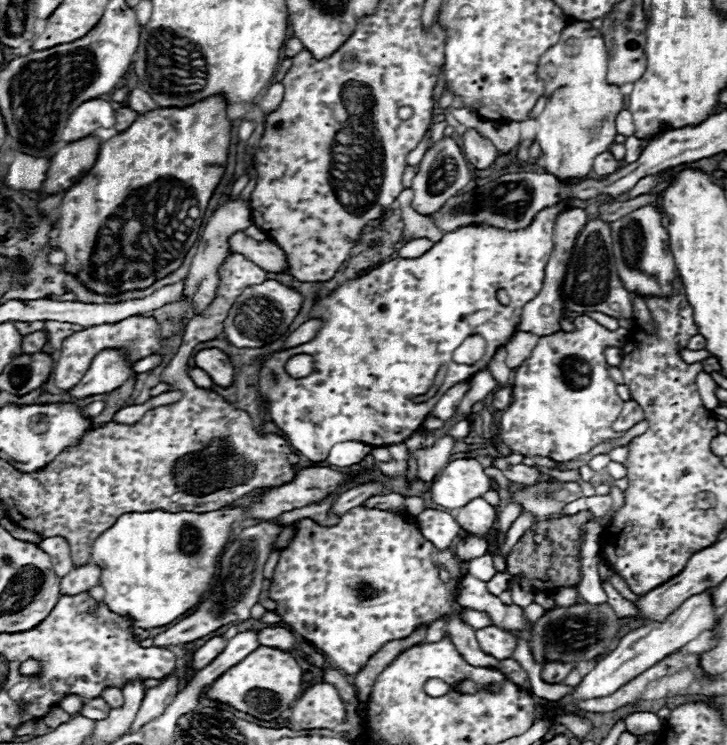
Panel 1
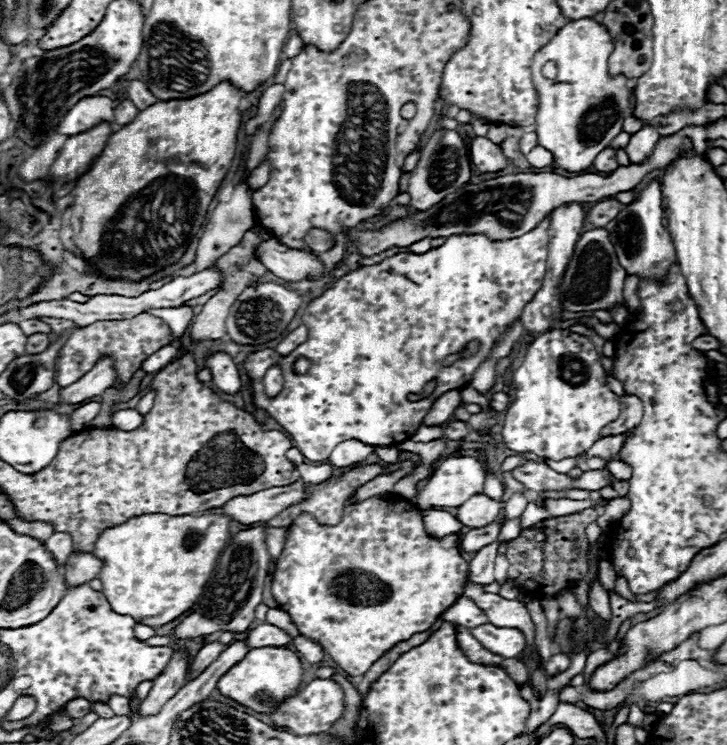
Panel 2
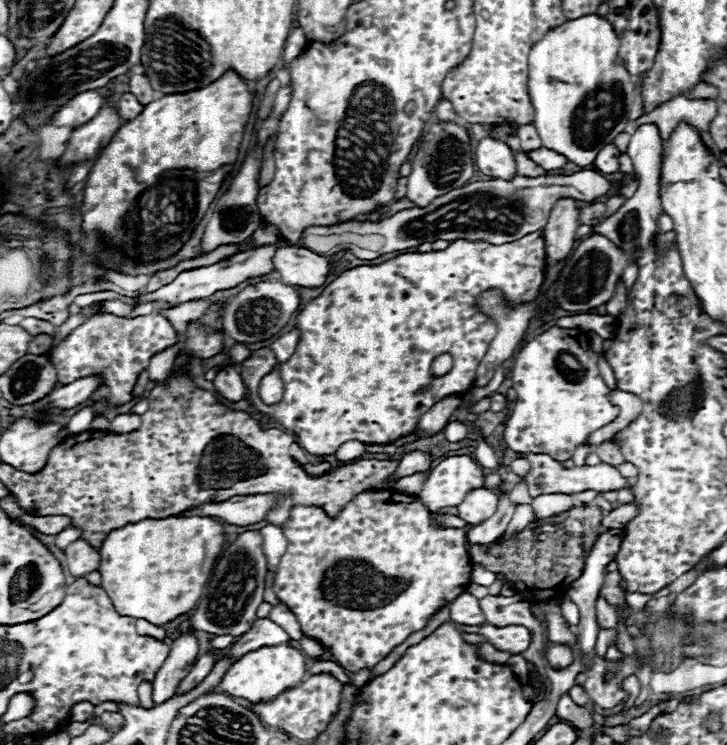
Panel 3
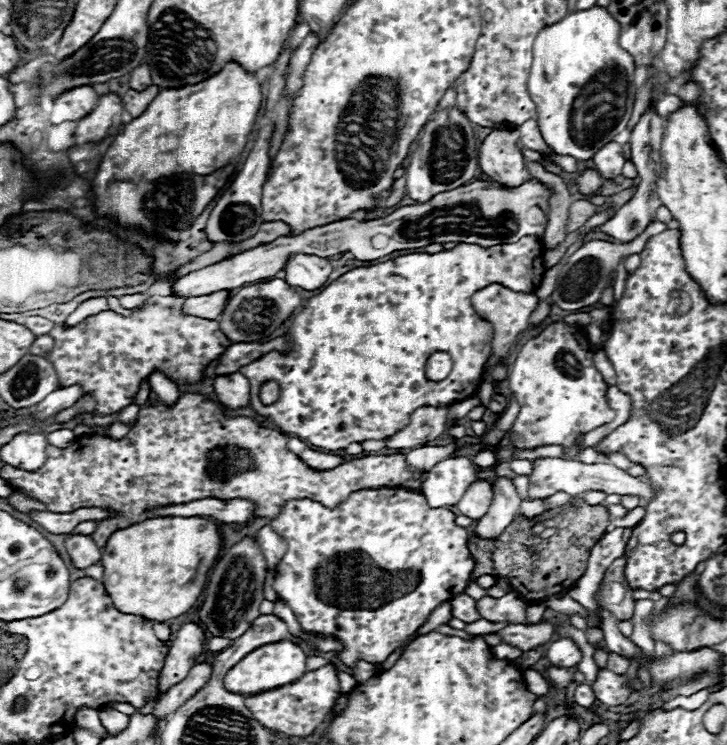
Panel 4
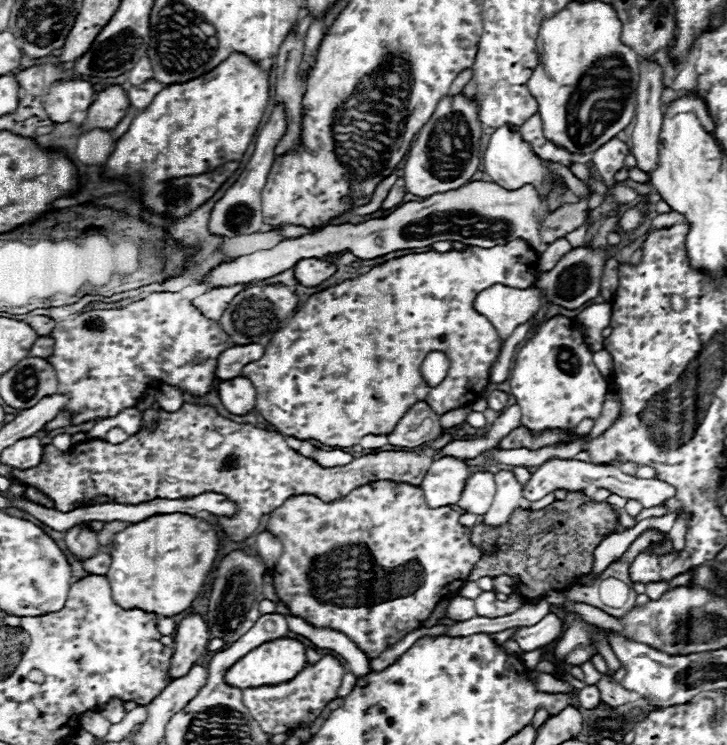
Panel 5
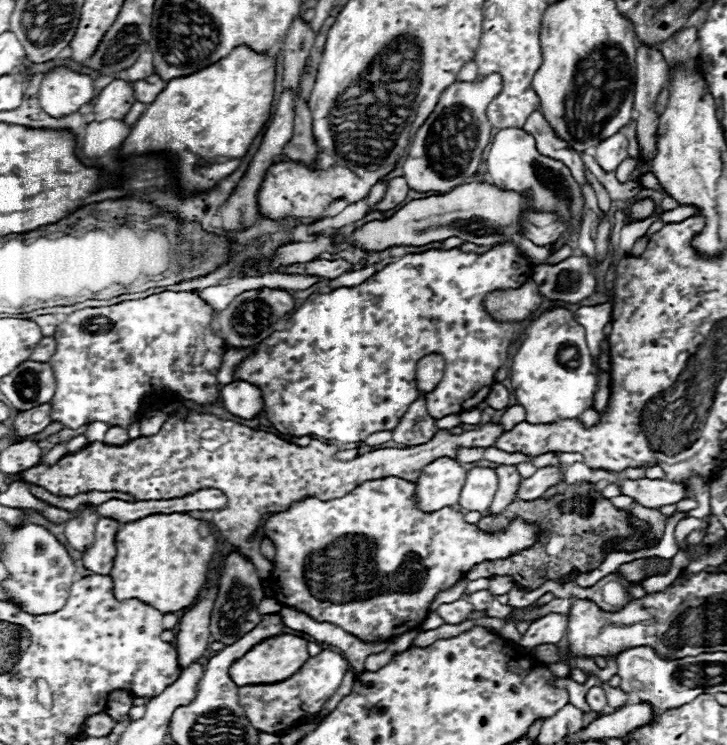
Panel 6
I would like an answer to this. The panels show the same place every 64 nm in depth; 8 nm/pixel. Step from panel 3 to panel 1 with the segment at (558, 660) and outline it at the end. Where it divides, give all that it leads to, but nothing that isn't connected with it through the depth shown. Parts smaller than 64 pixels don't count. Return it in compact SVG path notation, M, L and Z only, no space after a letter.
M548 662L542 670L542 680L548 684L560 684L560 682L564 682L564 678L568 676L570 670L572 670L572 666L568 666L564 662Z

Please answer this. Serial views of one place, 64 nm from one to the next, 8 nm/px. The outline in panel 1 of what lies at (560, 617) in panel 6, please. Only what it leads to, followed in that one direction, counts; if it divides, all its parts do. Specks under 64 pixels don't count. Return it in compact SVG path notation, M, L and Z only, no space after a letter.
M486 626L484 630L476 630L476 638L480 648L498 660L510 658L512 652L516 650L516 634L496 626Z

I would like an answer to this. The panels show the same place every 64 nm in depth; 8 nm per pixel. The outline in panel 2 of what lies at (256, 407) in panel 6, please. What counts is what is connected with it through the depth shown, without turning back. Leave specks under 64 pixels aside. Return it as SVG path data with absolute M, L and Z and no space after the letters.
M224 352L208 354L206 366L212 372L212 384L220 392L226 392L226 394L240 392L240 386L242 386L240 374L238 374L238 368L228 354L224 354Z

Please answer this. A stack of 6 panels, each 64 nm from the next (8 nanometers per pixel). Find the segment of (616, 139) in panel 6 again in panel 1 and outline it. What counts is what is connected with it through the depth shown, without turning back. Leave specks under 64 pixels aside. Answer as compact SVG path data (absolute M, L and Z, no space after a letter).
M606 150L604 154L598 154L596 158L594 158L594 172L598 174L598 176L608 176L608 174L612 174L614 170L618 168L618 160Z

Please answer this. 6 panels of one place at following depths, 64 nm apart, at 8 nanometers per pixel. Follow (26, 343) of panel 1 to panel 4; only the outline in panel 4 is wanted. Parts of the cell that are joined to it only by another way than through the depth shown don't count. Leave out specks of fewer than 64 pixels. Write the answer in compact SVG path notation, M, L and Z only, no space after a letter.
M48 334L46 336L36 336L36 340L30 346L30 354L34 354L34 356L48 356L52 346L54 346L54 340Z

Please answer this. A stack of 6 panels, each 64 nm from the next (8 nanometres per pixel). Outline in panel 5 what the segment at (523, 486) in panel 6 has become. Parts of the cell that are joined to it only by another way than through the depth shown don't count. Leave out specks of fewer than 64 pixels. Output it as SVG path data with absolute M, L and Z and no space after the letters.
M554 458L554 460L542 464L540 468L536 468L536 470L532 472L532 478L524 484L522 496L524 496L526 500L534 502L534 500L540 500L542 496L546 496L548 492L558 490L558 488L564 488L564 490L568 490L568 492L576 492L576 490L586 490L588 486L608 488L612 494L638 500L644 508L652 508L652 506L664 504L668 498L672 498L672 496L676 494L676 488L668 486L666 482L660 482L658 478L646 480L646 478L628 476L628 474L620 472L618 466L598 466L598 464L580 462L580 460L558 460L558 458Z

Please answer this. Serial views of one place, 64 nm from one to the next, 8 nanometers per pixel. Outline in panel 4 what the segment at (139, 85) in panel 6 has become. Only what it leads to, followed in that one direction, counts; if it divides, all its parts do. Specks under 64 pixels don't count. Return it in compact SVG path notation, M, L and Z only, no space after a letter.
M152 84L152 86L148 86L148 90L142 90L142 92L136 92L136 90L128 90L124 96L122 96L122 102L124 102L124 108L136 118L136 116L140 116L144 110L146 110L146 106L154 100L154 96L160 92L160 88L156 86L156 84Z

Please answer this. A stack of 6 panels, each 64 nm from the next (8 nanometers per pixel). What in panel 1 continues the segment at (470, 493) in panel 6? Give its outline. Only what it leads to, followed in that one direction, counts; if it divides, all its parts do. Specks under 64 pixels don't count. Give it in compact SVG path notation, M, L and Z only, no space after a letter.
M474 498L472 502L468 502L468 506L462 506L456 512L456 522L468 534L488 534L496 522L496 508L484 498Z

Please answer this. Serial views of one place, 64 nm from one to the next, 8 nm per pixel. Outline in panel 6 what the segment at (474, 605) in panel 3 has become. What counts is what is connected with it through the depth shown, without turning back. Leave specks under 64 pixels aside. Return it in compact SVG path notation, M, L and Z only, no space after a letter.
M459 599L440 606L440 608L436 610L436 614L438 614L444 622L448 622L448 624L458 624L458 622L466 620L472 611L473 607L468 601Z

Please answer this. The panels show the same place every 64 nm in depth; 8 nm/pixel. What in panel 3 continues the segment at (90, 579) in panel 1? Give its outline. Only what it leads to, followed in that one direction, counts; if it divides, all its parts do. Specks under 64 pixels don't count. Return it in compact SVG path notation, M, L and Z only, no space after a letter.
M76 540L76 542L68 544L68 548L66 548L66 562L68 562L68 570L76 578L82 578L88 572L100 568L100 554L88 542Z

